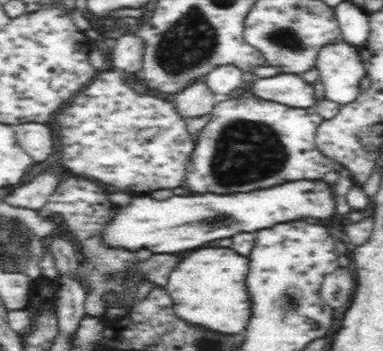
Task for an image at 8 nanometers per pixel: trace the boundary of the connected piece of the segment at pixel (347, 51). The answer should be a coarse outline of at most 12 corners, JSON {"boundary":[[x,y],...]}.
{"boundary":[[324,45],[316,67],[326,100],[360,95],[366,71],[356,45]]}

